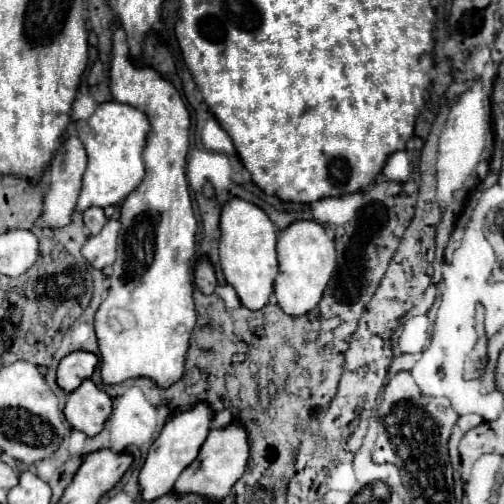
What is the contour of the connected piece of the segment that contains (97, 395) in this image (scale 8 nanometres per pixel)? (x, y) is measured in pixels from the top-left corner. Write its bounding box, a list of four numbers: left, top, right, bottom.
[63,379,111,437]

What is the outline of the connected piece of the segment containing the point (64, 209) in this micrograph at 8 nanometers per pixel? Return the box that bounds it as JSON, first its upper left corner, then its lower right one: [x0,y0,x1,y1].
[35,135,87,229]

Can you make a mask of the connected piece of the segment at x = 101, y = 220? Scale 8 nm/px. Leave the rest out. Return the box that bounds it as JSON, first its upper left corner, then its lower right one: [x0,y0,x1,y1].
[83,207,107,235]

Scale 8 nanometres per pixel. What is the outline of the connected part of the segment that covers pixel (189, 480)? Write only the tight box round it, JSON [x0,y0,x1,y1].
[173,421,249,503]

